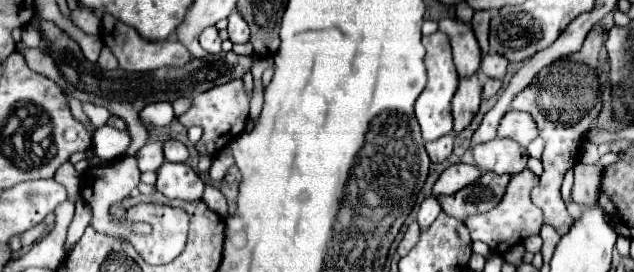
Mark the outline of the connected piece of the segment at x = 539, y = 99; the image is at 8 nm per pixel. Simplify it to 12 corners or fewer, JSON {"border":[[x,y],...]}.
{"border":[[592,29],[512,101],[546,141],[532,201],[558,235],[574,223],[564,173],[602,109]]}

